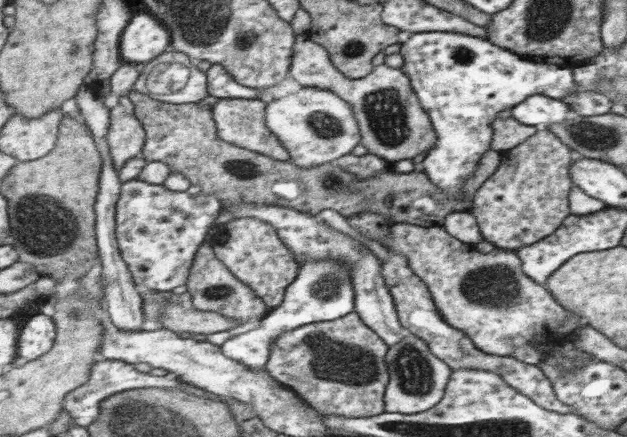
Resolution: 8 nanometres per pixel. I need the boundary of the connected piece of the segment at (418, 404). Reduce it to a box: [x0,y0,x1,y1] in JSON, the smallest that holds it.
[384,336,452,415]

